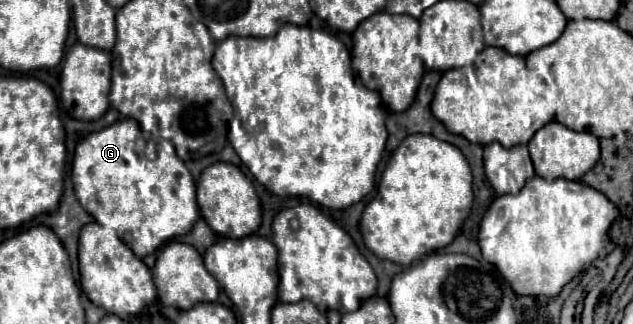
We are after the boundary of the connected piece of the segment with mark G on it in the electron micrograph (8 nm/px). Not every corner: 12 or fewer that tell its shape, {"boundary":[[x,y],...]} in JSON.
{"boundary":[[133,118],[77,144],[83,210],[143,259],[199,218],[193,176]]}

